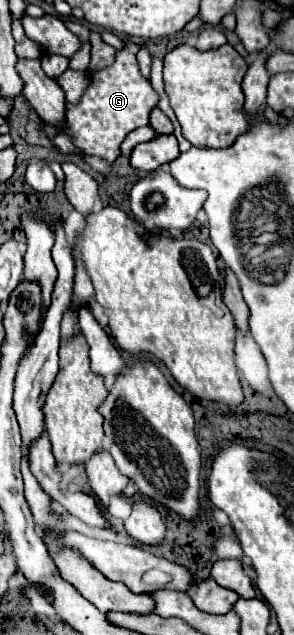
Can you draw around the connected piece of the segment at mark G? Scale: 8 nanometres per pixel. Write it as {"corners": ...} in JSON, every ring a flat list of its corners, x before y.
{"corners":[[124,47,116,51,116,59,110,67,104,67,96,73,88,73,88,87,80,97,78,105,66,103,66,115,62,125,42,125,42,133,52,141,60,129,66,129,76,153,96,155,108,163,114,163,120,157,120,145,126,135,138,127,150,125,150,113,158,107,158,95,140,69,132,49]]}

